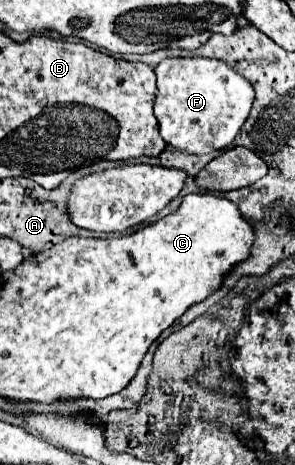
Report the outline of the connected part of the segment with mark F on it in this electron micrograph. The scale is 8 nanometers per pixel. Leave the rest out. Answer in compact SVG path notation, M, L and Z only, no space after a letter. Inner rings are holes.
M167 57L153 71L157 75L153 113L169 147L203 155L223 149L223 145L207 145L207 141L235 139L255 99L251 81L227 63L209 57Z

